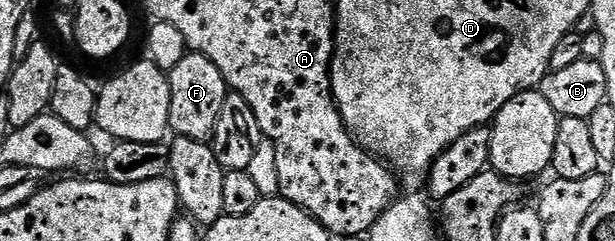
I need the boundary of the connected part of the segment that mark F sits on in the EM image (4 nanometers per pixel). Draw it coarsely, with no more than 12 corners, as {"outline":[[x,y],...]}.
{"outline":[[193,51],[168,73],[170,127],[209,142],[228,96],[224,75]]}

